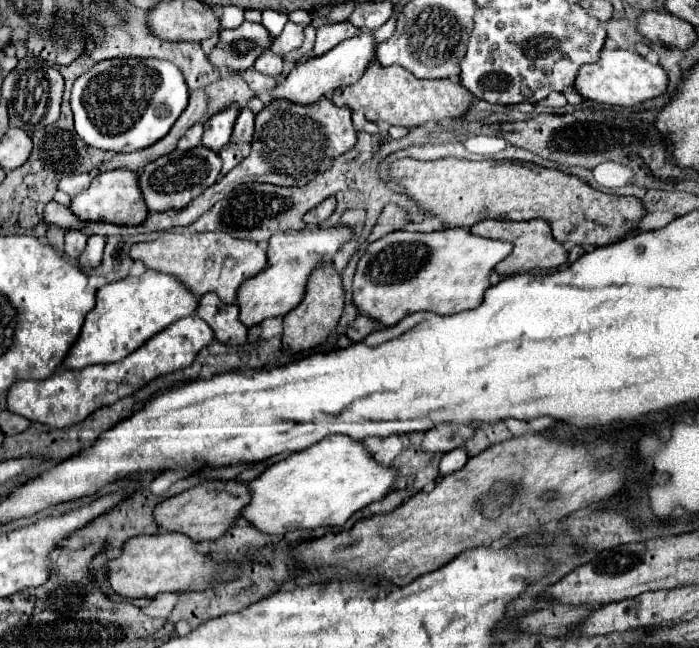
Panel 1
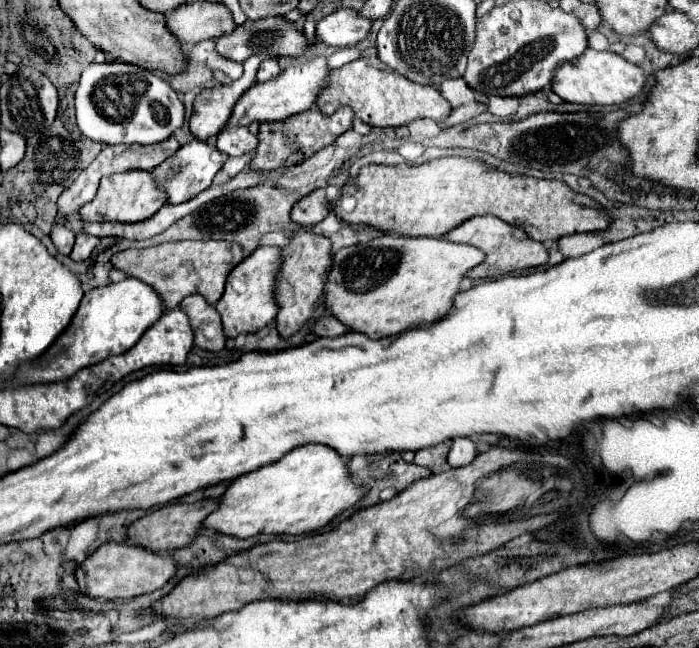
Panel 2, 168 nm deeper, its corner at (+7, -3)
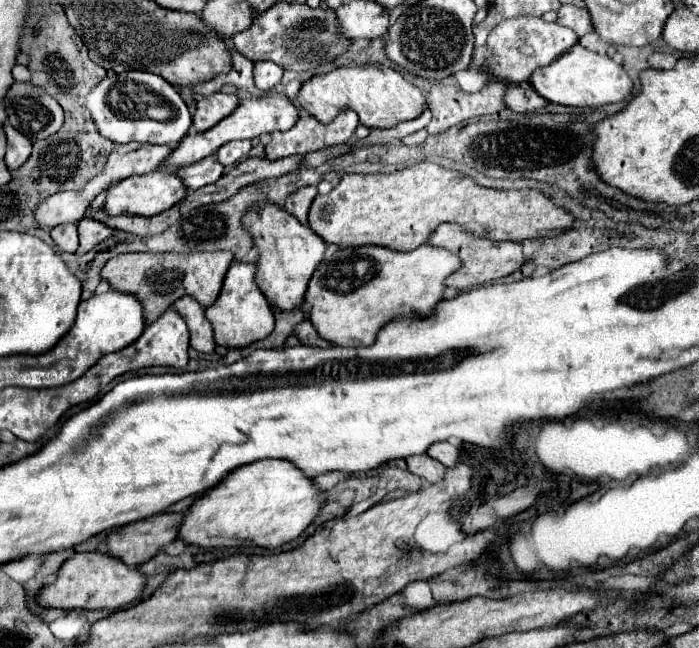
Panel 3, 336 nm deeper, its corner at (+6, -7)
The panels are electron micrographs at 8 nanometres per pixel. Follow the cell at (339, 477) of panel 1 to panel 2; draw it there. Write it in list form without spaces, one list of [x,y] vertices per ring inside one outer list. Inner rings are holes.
[[[311,443],[289,451],[279,461],[237,477],[225,491],[217,513],[205,519],[205,527],[239,539],[255,535],[301,535],[323,529],[345,509],[353,507],[365,489],[355,485],[347,461],[327,445]]]

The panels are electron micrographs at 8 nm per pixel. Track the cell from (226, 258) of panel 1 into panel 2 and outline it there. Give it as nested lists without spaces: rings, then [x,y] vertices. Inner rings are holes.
[[[179,241],[179,243],[161,243],[147,249],[127,249],[111,257],[113,267],[125,271],[127,275],[145,281],[155,287],[161,295],[165,309],[171,311],[193,293],[199,293],[207,303],[215,305],[225,289],[227,275],[245,259],[241,245],[227,241]]]

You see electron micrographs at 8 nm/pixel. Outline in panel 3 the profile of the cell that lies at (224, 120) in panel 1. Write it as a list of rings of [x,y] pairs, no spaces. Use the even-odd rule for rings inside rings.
[[[214,93],[212,97],[202,97],[198,101],[196,115],[192,117],[194,127],[198,131],[206,131],[224,117],[228,117],[234,109],[238,107],[238,97],[236,95],[224,95],[224,93]]]

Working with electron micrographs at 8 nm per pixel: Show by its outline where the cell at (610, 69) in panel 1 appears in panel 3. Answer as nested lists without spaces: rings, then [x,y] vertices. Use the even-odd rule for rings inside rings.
[[[574,45],[568,53],[558,57],[546,67],[538,67],[530,75],[530,85],[550,103],[572,107],[602,107],[608,103],[624,101],[632,91],[632,81],[624,67],[606,55],[598,55],[580,45]]]

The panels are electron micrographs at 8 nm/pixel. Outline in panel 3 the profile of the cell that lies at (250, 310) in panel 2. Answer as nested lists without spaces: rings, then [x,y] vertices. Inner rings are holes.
[[[234,261],[224,277],[222,291],[214,305],[206,309],[206,319],[212,323],[214,339],[224,347],[248,347],[254,341],[268,337],[274,329],[274,313],[268,305],[266,297],[254,283],[254,263],[238,263]]]

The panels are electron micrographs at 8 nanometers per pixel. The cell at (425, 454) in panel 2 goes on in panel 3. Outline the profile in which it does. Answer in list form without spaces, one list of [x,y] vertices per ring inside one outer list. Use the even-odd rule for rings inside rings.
[[[414,455],[406,459],[408,463],[408,471],[418,475],[420,479],[428,481],[428,483],[438,483],[444,477],[444,465],[440,465],[438,461],[432,461],[428,455]]]

